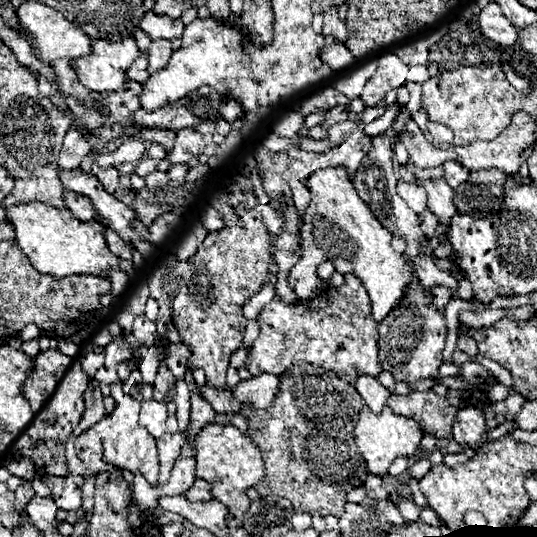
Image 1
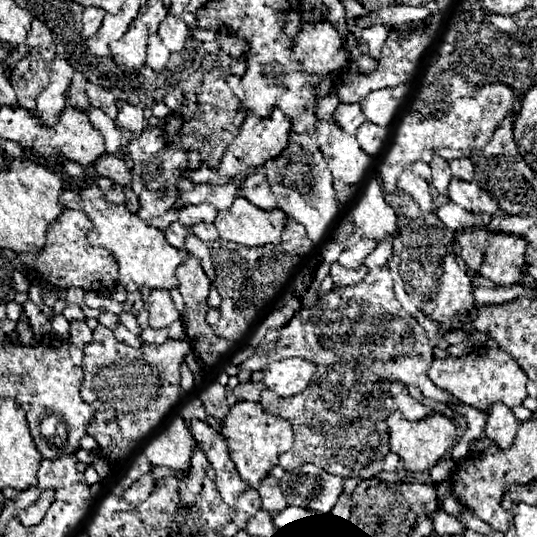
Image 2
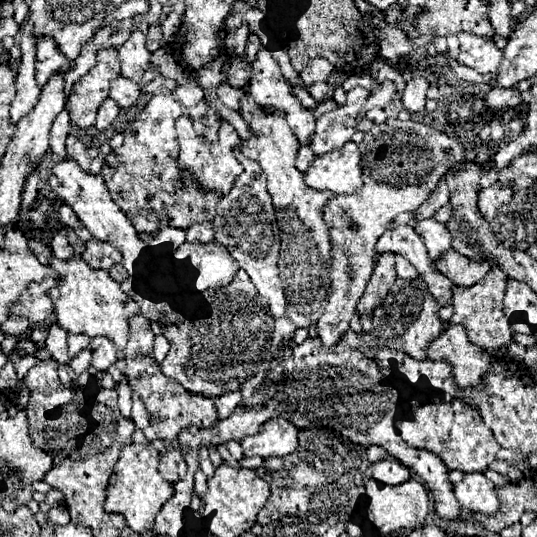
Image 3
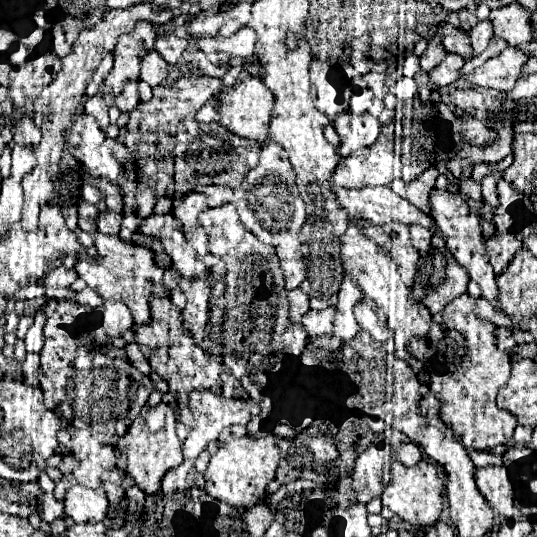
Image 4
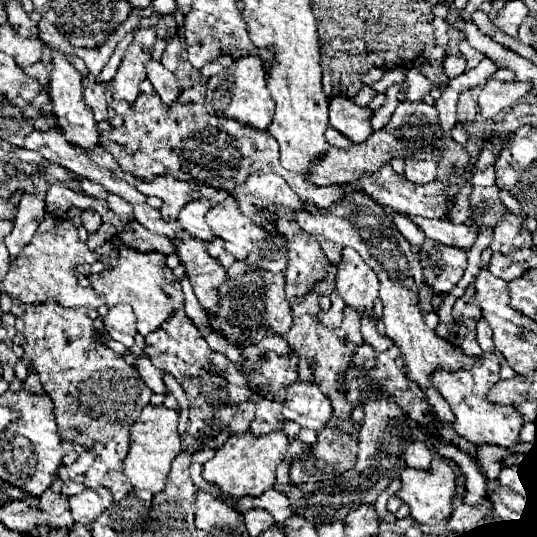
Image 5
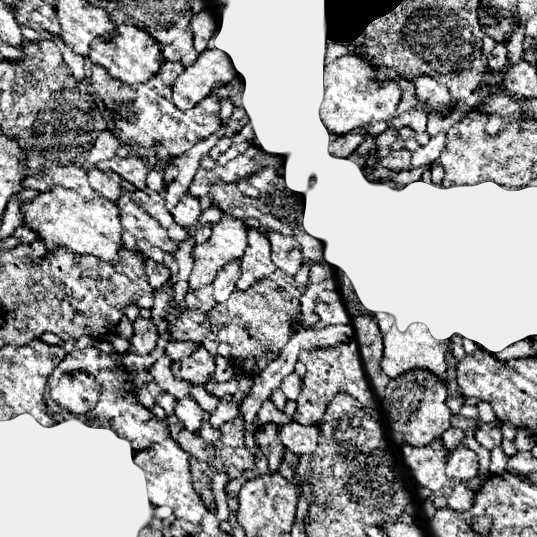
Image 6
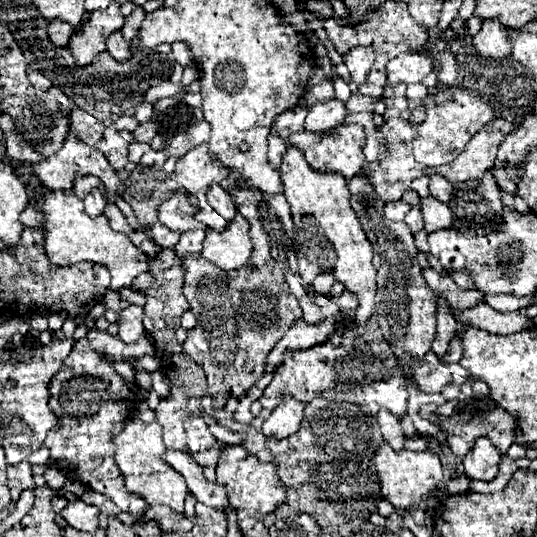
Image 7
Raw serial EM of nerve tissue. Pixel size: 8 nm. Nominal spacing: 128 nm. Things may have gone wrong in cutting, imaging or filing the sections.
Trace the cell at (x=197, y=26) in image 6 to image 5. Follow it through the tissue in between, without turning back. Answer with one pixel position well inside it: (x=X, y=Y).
(x=165, y=82)

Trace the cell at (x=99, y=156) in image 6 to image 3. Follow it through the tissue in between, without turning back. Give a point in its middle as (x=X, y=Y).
(x=61, y=127)

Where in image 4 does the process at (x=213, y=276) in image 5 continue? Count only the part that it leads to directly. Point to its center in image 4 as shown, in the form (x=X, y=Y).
(x=168, y=228)

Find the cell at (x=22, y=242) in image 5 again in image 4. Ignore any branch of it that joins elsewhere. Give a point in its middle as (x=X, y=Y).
(x=56, y=109)

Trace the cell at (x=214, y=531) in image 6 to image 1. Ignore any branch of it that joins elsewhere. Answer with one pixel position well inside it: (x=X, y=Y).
(x=212, y=517)

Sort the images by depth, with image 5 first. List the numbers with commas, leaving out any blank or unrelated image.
5, 4, 3, 2, 7, 1, 6

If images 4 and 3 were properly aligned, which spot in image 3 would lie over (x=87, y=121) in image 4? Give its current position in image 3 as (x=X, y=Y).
(x=63, y=159)

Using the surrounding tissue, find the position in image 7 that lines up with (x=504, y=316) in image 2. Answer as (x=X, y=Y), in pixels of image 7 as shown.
(x=469, y=343)

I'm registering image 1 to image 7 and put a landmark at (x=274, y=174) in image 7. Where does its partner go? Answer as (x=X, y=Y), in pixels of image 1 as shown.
(x=257, y=171)

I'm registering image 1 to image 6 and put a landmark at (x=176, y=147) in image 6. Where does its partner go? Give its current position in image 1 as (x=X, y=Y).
(x=146, y=161)

